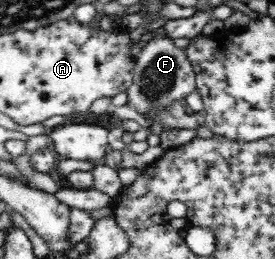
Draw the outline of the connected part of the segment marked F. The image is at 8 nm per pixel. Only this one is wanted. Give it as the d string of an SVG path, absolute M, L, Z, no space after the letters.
M160 32L152 33L153 39L144 43L135 57L132 85L127 89L129 100L127 105L144 116L152 109L162 109L176 99L185 99L196 89L196 74L192 62L187 58L185 48L174 44L168 36L160 36Z

